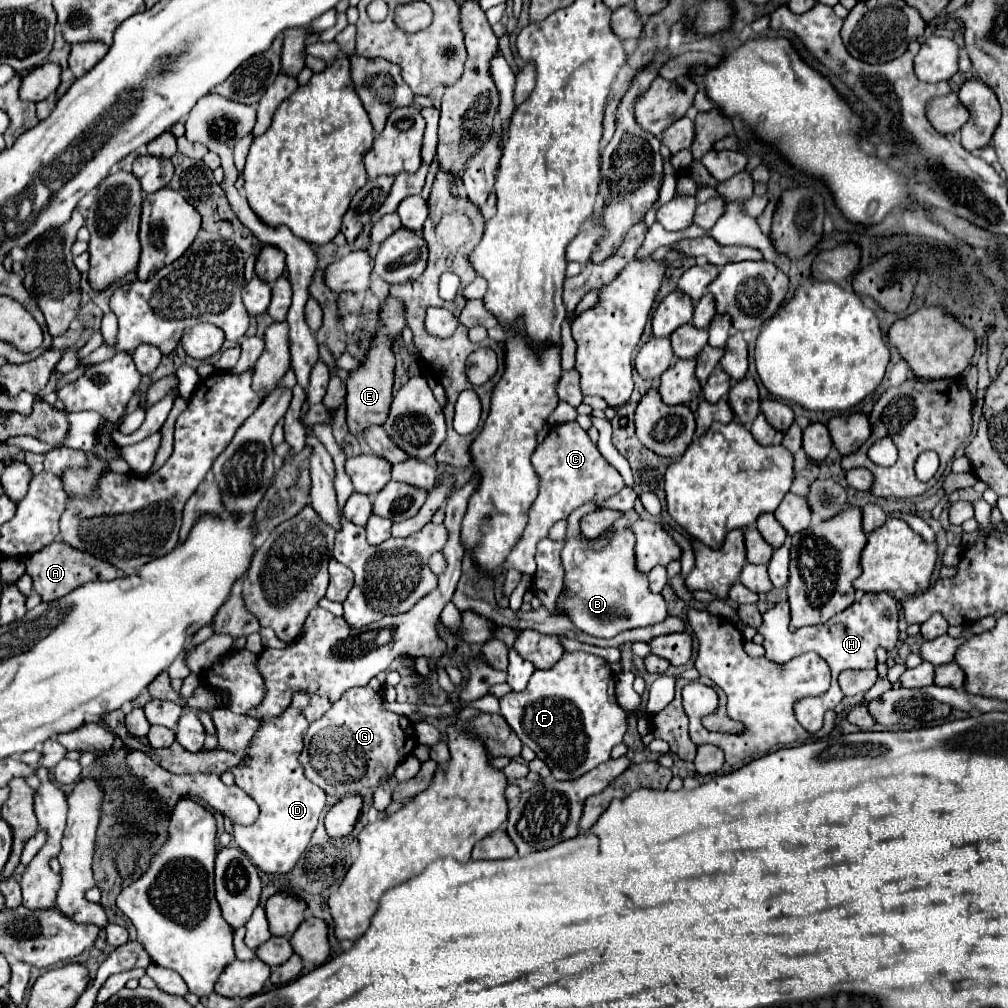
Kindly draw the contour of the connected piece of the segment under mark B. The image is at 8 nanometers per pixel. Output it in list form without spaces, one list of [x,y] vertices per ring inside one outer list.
[[[588,502],[568,516],[568,534],[566,546],[562,548],[562,562],[566,570],[564,578],[564,596],[560,598],[560,608],[564,614],[586,634],[598,638],[612,638],[618,632],[658,624],[668,616],[666,600],[662,594],[654,594],[648,588],[648,580],[642,572],[636,572],[634,560],[634,536],[628,530],[628,524],[638,520],[634,510],[626,512],[616,524],[616,534],[612,542],[596,552],[590,550],[580,534],[578,522],[584,512],[592,512],[597,508],[594,502]]]

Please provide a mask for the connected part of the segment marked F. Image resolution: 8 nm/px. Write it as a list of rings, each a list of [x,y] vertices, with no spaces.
[[[564,652],[556,666],[548,670],[534,670],[528,686],[522,692],[508,692],[500,698],[500,714],[516,732],[522,744],[530,746],[540,760],[548,764],[556,780],[572,780],[596,768],[610,758],[610,750],[622,742],[628,714],[616,704],[614,674],[610,664],[588,652]]]

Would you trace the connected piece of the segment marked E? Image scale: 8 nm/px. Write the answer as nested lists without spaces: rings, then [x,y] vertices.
[[[392,296],[386,298],[386,302],[380,306],[380,318],[382,318],[382,328],[378,330],[372,348],[368,350],[368,356],[364,360],[364,366],[358,368],[356,372],[350,374],[346,386],[348,386],[348,396],[346,396],[346,422],[348,430],[354,436],[360,436],[366,432],[370,426],[382,426],[388,418],[390,412],[390,402],[392,402],[392,382],[394,382],[394,352],[392,352],[392,340],[398,338],[402,328],[406,326],[404,322],[404,306]]]

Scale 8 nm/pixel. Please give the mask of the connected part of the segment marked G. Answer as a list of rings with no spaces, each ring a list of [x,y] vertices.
[[[374,678],[368,686],[352,688],[344,692],[344,696],[314,724],[308,726],[304,734],[304,750],[300,754],[300,764],[304,768],[304,776],[318,784],[328,796],[344,798],[350,794],[362,794],[364,790],[376,790],[380,782],[394,778],[394,768],[414,752],[416,748],[416,732],[410,720],[388,712],[382,708],[382,684]]]

